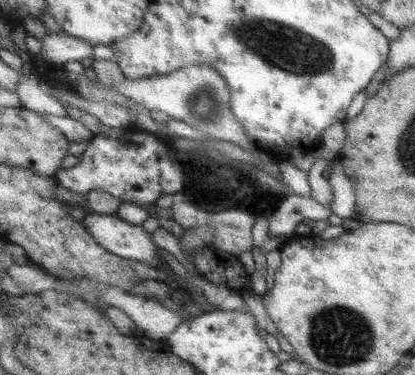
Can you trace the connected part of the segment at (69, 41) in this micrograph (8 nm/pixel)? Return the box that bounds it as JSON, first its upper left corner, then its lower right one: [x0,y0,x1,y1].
[33,31,94,66]

